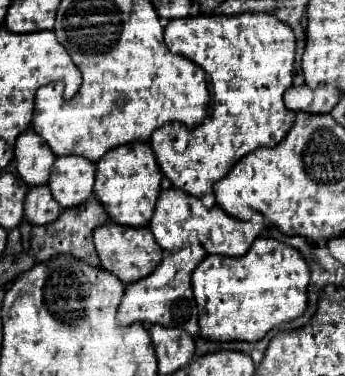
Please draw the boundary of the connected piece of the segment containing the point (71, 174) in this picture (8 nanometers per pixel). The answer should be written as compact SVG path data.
M80 155L56 159L56 163L52 165L52 175L48 179L48 187L62 209L76 207L90 199L94 173L94 163L88 163L88 159L80 159Z

